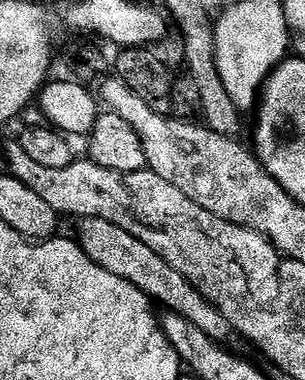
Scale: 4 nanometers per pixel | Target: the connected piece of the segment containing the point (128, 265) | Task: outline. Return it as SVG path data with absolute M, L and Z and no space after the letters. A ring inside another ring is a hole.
M86 217L79 222L79 225L78 244L80 252L85 253L95 265L110 271L110 275L118 275L118 279L138 287L138 291L142 291L157 306L159 306L158 304L165 305L163 307L165 310L184 317L212 341L224 343L224 340L232 335L229 321L209 304L205 297L201 297L191 283L181 273L174 271L153 249L146 247L144 243L134 239L132 235L122 231L120 227L106 223L104 219Z

